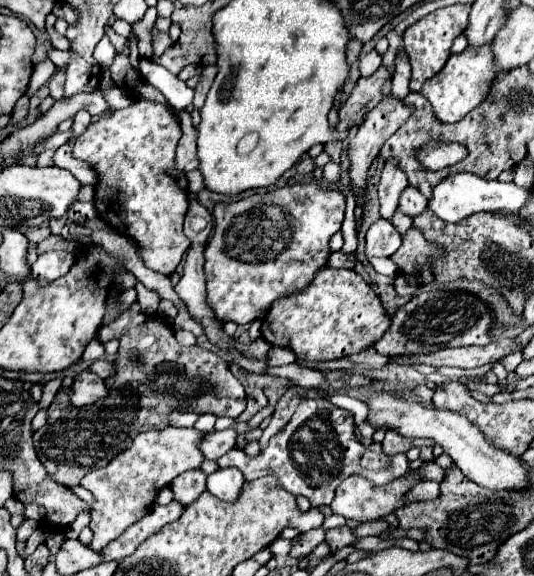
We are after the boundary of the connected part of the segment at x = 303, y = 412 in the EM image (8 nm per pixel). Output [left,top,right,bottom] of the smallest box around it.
[216,399,408,507]

